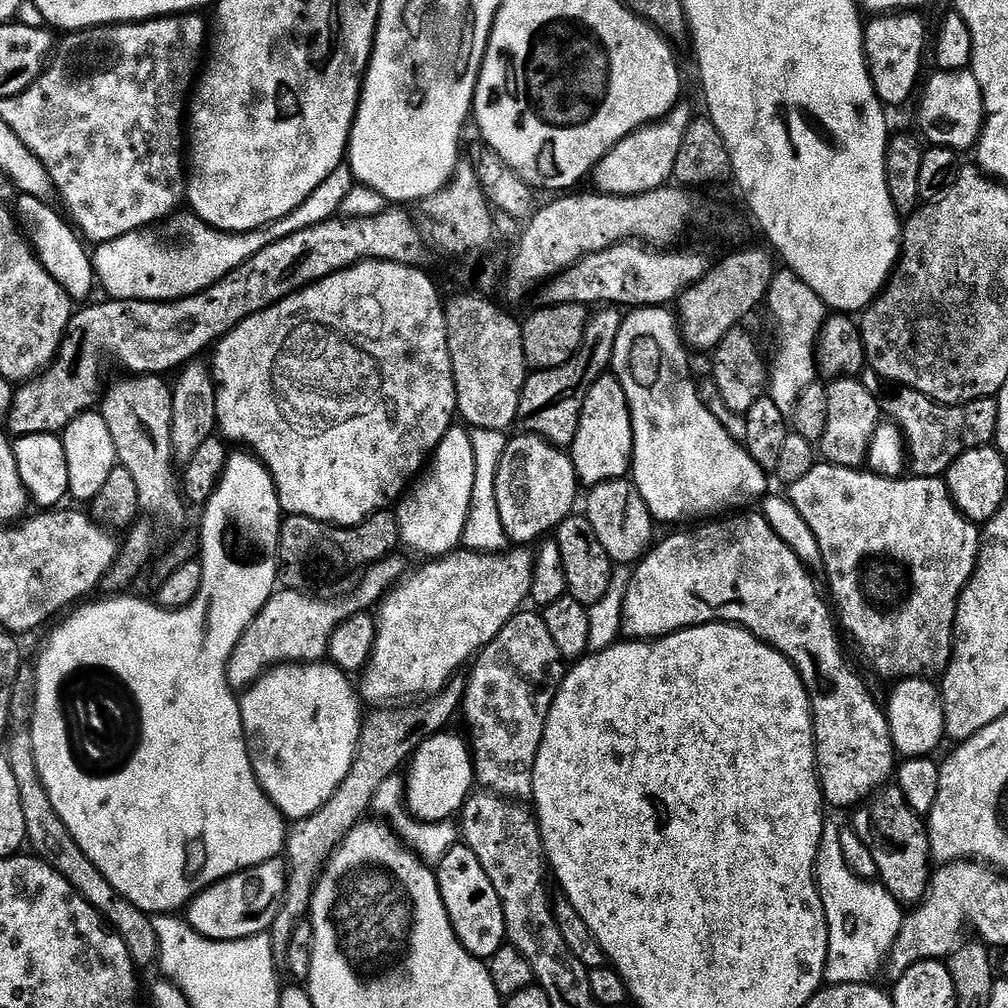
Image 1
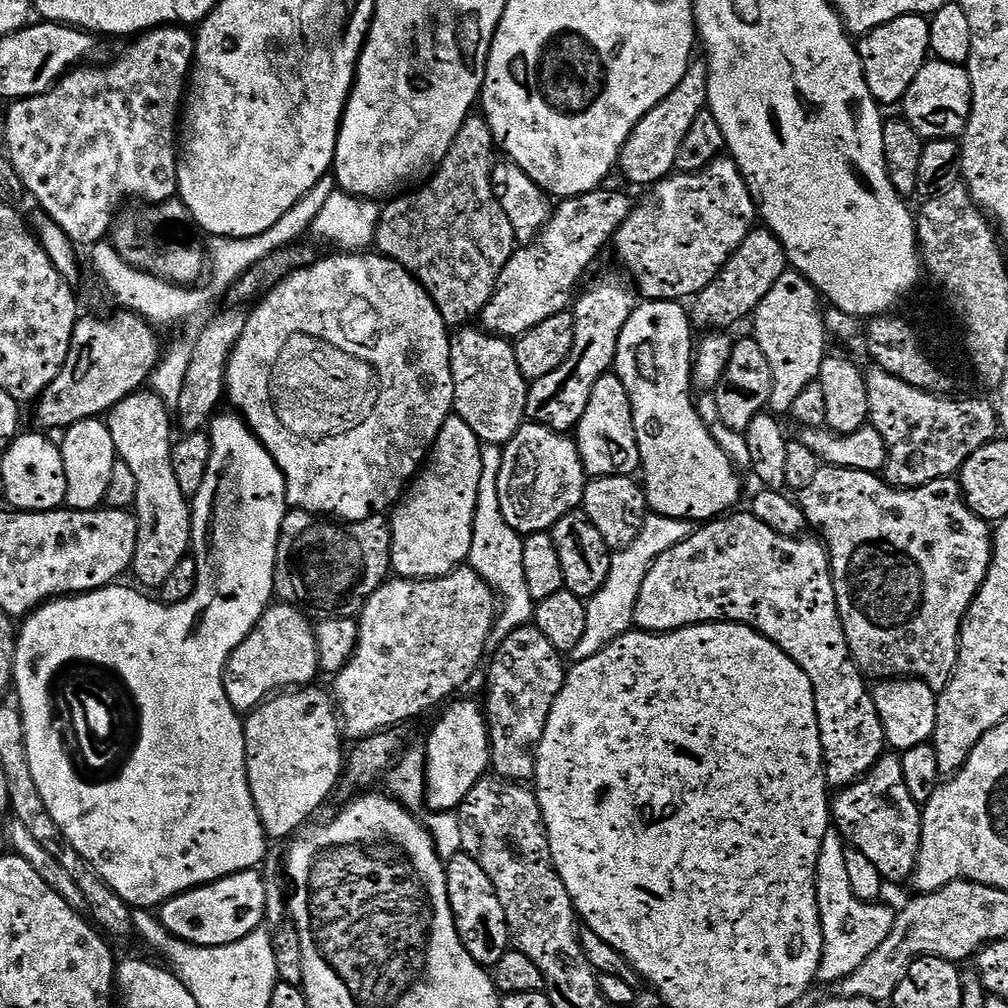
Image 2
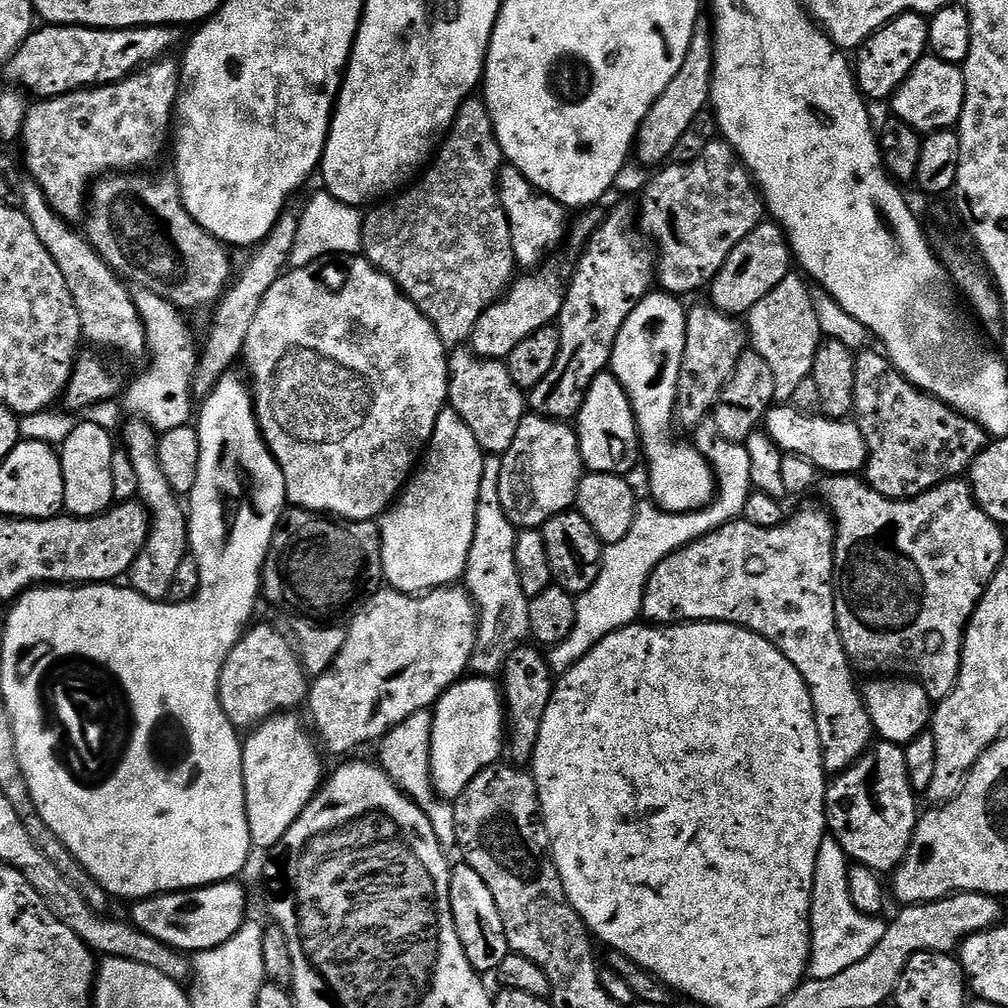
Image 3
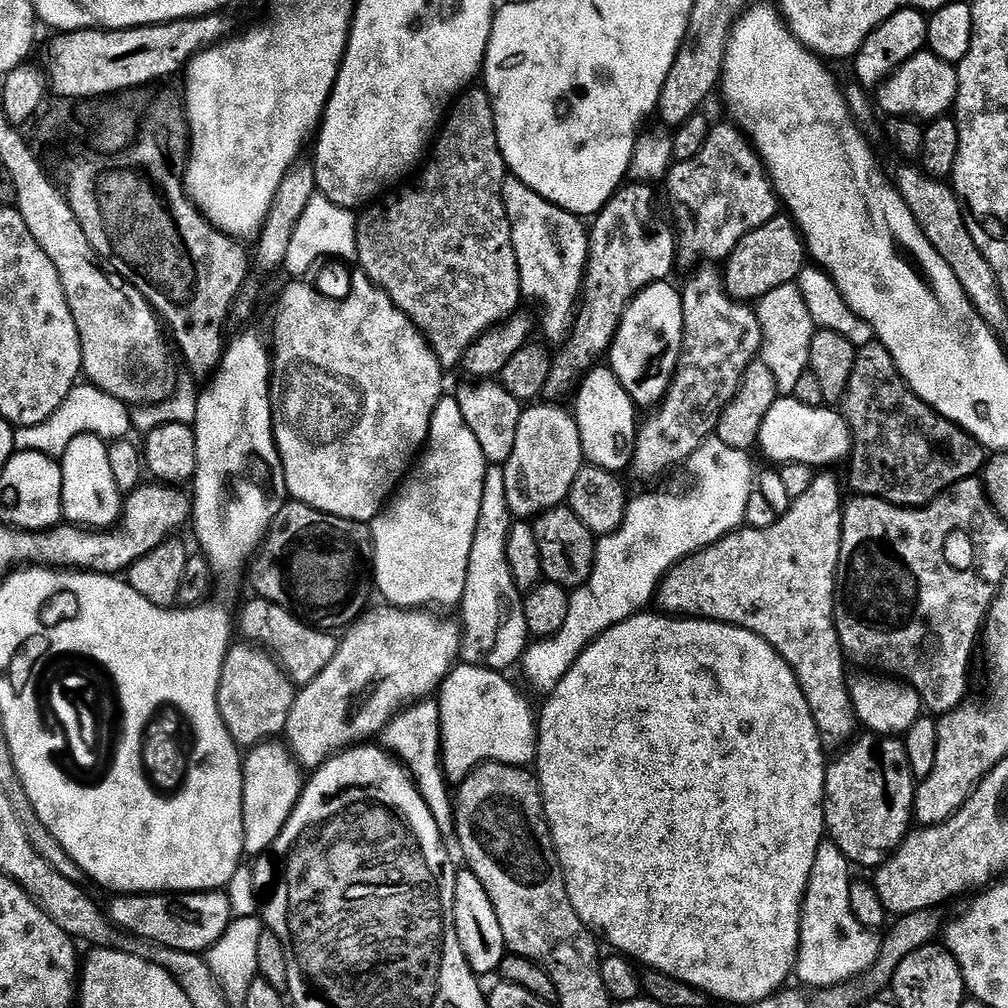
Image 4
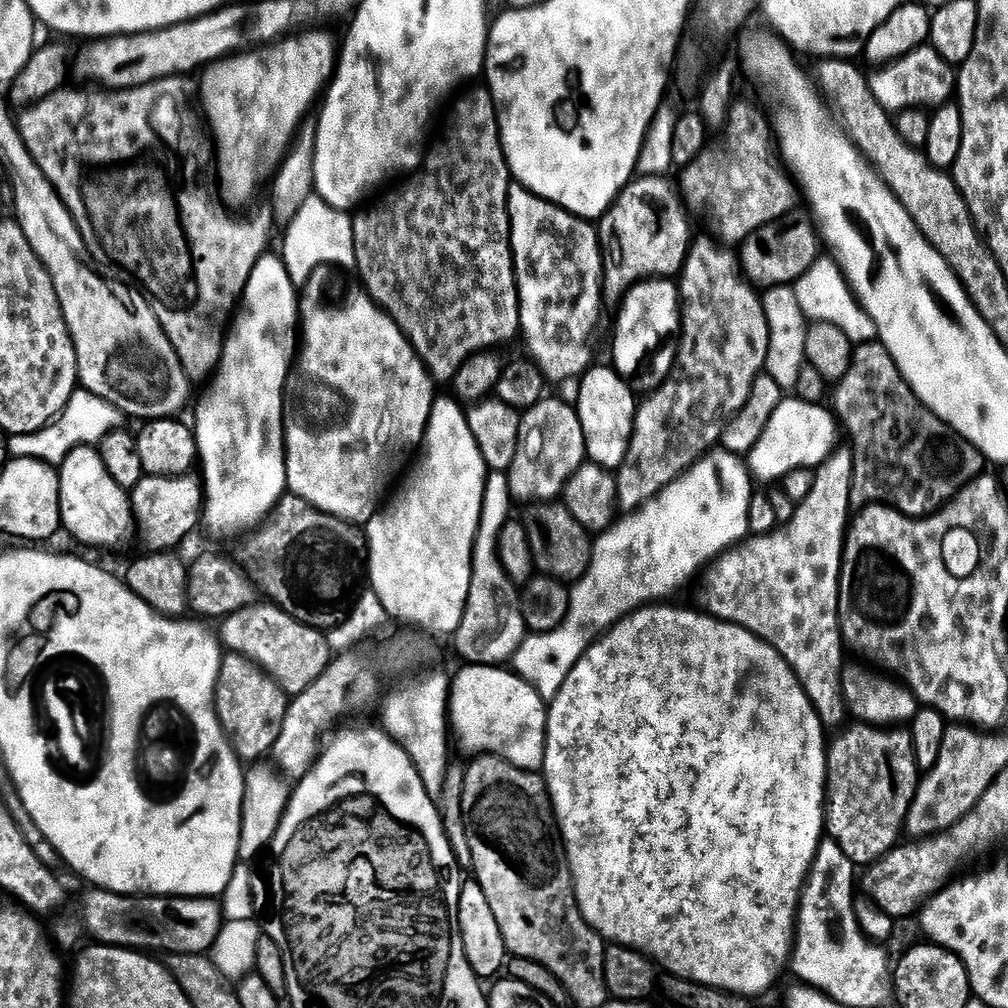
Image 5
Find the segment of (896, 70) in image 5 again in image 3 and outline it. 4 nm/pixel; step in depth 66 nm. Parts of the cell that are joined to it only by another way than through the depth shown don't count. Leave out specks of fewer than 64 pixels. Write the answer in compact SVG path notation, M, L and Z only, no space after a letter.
M926 54L920 59L918 66L914 66L914 70L910 70L910 78L906 78L906 82L902 82L899 90L892 95L890 107L896 111L893 112L895 119L902 121L903 124L909 124L916 132L927 134L941 132L947 128L955 129L962 118L962 106L965 98L966 82L964 81L963 67L940 60L934 55Z

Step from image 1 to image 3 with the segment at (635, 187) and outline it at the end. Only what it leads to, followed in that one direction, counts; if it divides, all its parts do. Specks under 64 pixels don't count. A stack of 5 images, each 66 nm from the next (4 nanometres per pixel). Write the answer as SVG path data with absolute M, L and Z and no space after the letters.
M701 18L696 21L696 29L690 42L690 50L686 50L682 70L674 74L674 82L670 82L670 86L662 90L636 131L634 156L644 164L663 165L671 157L674 146L678 146L678 138L686 134L690 122L694 122L694 118L698 118L698 114L709 107L712 98L712 33L709 21L707 24L706 20Z

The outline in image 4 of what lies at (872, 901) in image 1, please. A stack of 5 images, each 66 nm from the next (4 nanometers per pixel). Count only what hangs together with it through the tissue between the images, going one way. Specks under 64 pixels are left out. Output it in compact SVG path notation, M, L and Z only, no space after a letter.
M822 842L818 846L818 854L814 858L814 870L810 874L810 882L804 895L804 909L800 915L800 953L796 956L794 969L795 979L800 979L801 981L797 981L801 985L812 990L834 988L838 984L867 973L879 956L881 937L873 929L862 926L862 922L854 918L854 910L850 910L850 886L854 876L853 873L848 873L848 868L850 869L850 861L836 844Z

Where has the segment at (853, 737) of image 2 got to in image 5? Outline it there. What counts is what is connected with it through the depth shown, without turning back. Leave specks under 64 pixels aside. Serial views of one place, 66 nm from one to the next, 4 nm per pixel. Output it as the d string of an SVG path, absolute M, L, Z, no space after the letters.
M837 447L829 459L815 469L813 486L810 488L810 492L806 495L806 498L795 505L795 512L788 523L781 523L772 532L767 532L761 536L755 534L749 535L739 543L733 544L727 551L721 552L719 556L707 565L706 571L703 573L703 575L705 574L704 593L700 596L701 602L704 603L702 605L703 611L707 615L715 616L718 620L725 620L728 624L737 624L739 628L744 628L750 634L754 634L759 640L764 640L792 667L792 673L798 678L798 682L802 686L806 698L810 698L810 702L814 706L818 718L823 722L825 729L828 730L836 727L836 729L839 729L841 727L839 724L844 719L849 719L850 716L843 692L843 673L846 667L844 652L846 653L846 645L844 635L840 633L840 560L844 556L844 537L850 523L850 511L848 512L848 507L853 507L854 504L852 498L853 470L854 462L852 461L851 447Z

